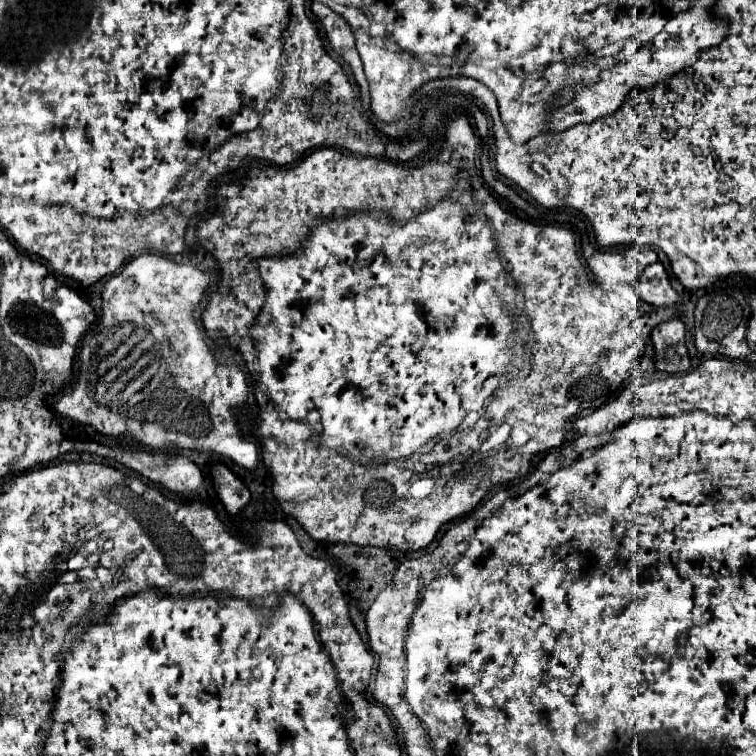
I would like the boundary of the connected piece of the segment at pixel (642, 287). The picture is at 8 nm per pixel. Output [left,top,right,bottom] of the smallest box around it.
[637,261,681,307]

